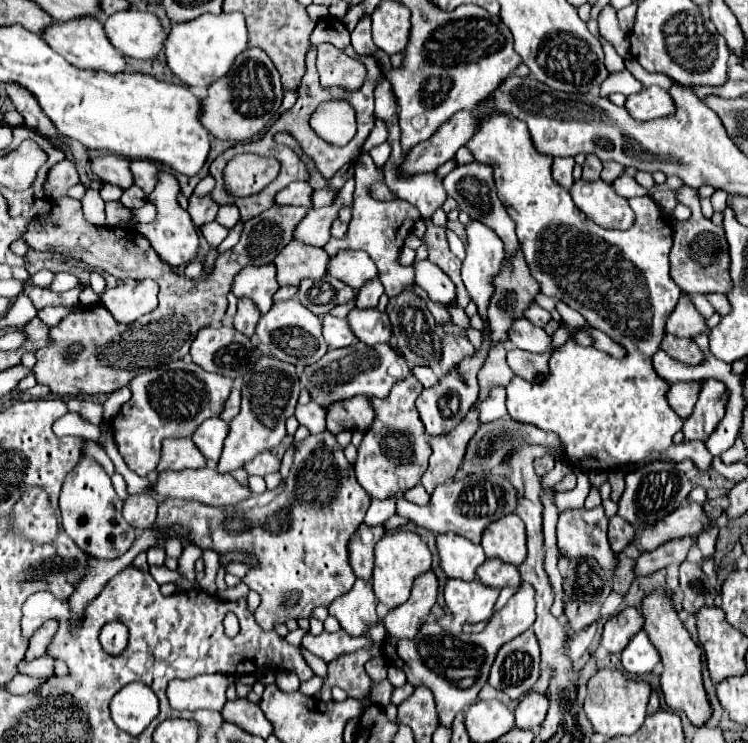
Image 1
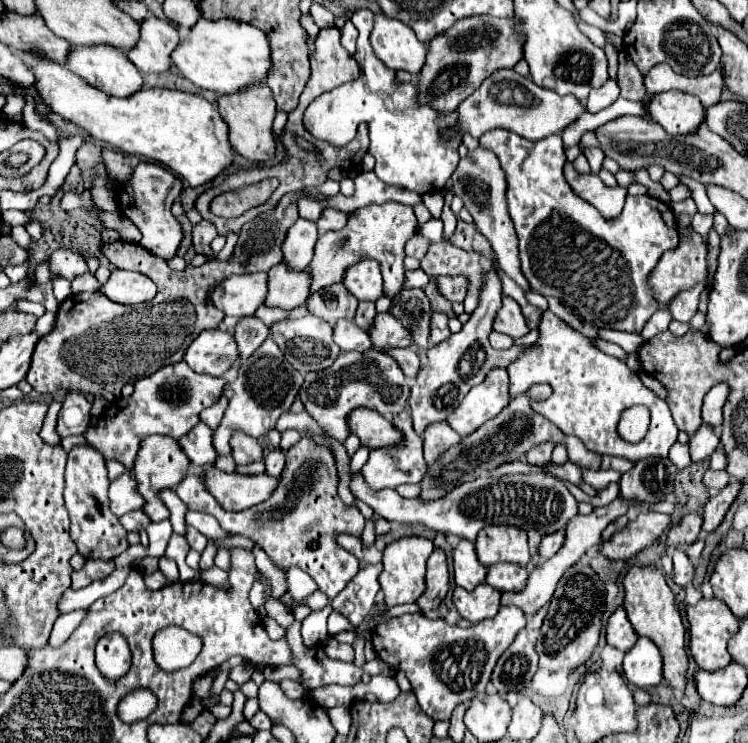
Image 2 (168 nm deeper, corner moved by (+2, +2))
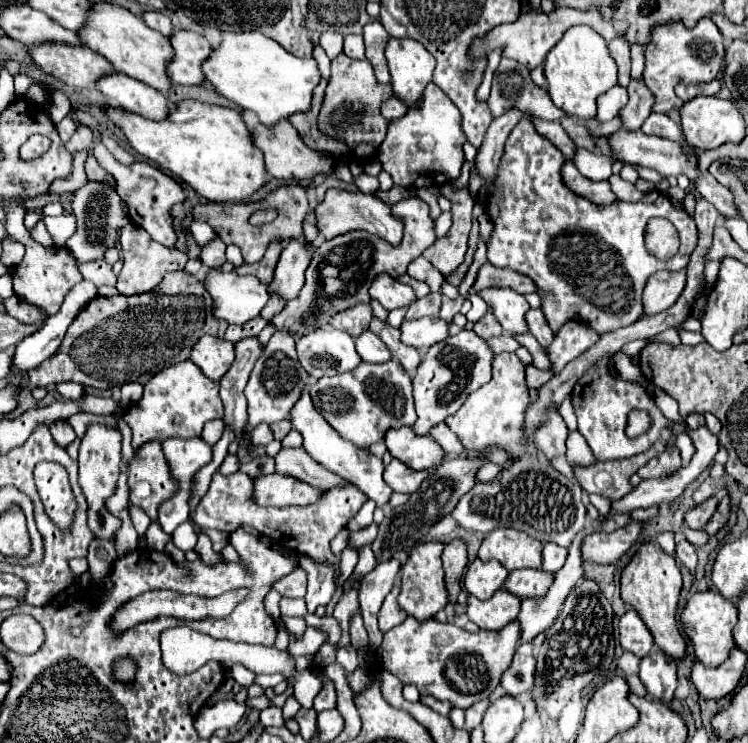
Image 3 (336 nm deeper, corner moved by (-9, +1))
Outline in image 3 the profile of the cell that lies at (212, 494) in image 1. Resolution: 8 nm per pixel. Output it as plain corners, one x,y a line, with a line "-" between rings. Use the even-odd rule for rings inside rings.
283,474
255,478
255,500
263,506
309,506
323,498
323,490

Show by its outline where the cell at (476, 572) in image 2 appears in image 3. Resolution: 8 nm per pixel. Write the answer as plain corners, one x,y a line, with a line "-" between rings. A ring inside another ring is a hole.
479,558
469,564
467,574
465,574
465,588
471,596
479,598
479,600
487,600
491,598
497,590
503,588
505,578
507,578
507,570
491,560
491,562
481,562

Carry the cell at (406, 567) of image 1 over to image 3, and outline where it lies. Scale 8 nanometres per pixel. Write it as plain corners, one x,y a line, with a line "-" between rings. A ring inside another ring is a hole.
427,542
419,544
411,550
407,564
403,564
401,570
401,594
399,594
399,606
417,620
431,620
439,610
443,610
449,604
449,594
445,588
445,572
441,566
441,552
443,544
439,542

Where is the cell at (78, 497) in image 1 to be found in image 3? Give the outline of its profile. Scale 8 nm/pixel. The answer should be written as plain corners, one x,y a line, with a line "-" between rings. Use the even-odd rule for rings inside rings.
89,424
79,446
79,484
89,502
89,528
97,538
115,538
119,530
119,518
111,516
105,508
105,500
113,494
121,464
121,432
107,424

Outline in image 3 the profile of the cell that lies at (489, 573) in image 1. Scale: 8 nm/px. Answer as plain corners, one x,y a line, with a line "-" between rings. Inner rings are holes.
523,568
523,570
509,572
505,588
519,598
539,598
547,594
547,590
551,588
551,582
553,582
553,574
543,570

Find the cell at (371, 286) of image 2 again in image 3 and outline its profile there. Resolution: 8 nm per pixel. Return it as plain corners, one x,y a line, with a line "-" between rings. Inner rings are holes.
379,274
371,288
369,288
371,298
379,300
383,304
385,310
395,310
395,308
407,308
411,306
411,302
415,302
415,290
407,284
397,282
395,278
387,276
387,274

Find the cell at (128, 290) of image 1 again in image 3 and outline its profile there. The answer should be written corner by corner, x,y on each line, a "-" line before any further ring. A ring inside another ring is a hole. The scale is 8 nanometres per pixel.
127,224
121,230
119,244
121,244
121,254
123,254
123,268
117,278
117,290
119,294
125,294
125,296
143,294
143,292
153,290
163,280
165,272
183,270
189,260
185,252
179,252
177,248
161,246
141,226
135,226
135,224

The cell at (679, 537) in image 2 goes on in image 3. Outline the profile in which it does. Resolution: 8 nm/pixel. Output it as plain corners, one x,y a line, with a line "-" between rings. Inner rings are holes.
713,496
713,498
697,504
697,506
685,516
685,524
687,524
689,528
693,528
693,530
701,530
701,528
709,522
709,518
713,516
713,512
715,512
715,508
717,508
717,502
719,502
719,500

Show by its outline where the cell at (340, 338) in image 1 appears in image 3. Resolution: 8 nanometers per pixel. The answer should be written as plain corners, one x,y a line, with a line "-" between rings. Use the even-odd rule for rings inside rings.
367,330
359,338
355,338
355,344
357,344
357,352
363,358
363,362
383,364
393,358
391,352
387,350
387,346
383,344
383,340
377,338
371,330

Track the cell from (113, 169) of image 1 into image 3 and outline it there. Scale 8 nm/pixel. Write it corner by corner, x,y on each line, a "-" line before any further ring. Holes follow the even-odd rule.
77,126
77,130
75,130
75,134
71,136
71,140
65,144
65,148
71,152
71,154
75,154
77,150
83,150
83,148
91,148
91,130
87,128
87,126

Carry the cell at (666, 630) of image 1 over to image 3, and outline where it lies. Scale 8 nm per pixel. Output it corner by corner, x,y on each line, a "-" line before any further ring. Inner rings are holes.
643,542
621,572
621,600
637,610
637,614
653,634
655,646
675,660
685,656
685,640
679,632
675,618
679,592
681,592
681,572
675,558
663,552
653,542

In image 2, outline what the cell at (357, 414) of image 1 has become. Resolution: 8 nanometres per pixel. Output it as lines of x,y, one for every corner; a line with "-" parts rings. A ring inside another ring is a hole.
354,409
348,415
348,427
354,435
360,437
360,443
370,449
388,447
402,441
400,431
388,419
380,417
380,413
374,409

